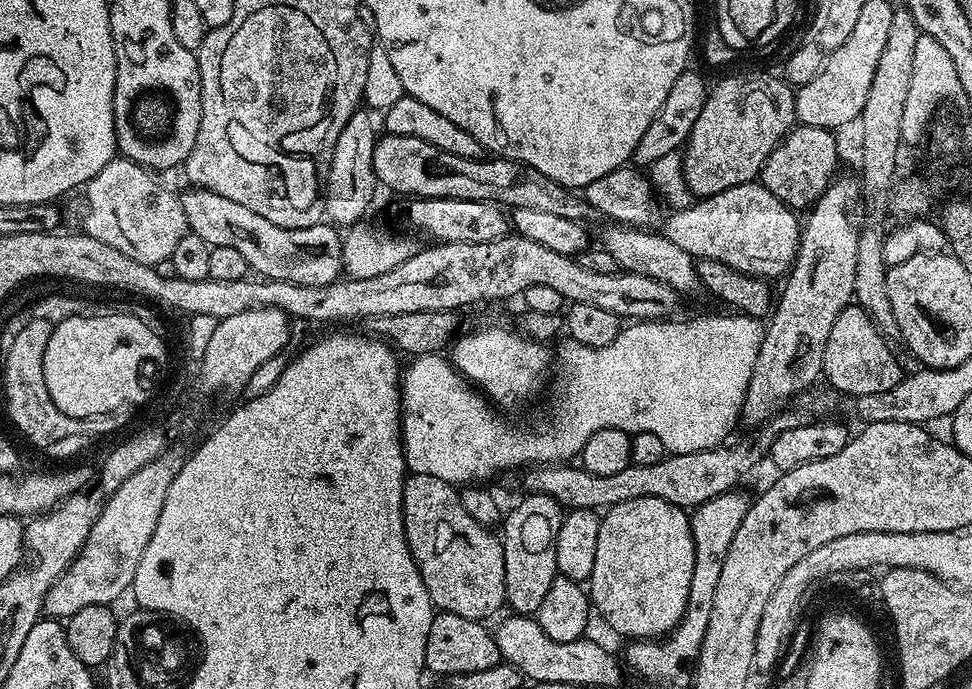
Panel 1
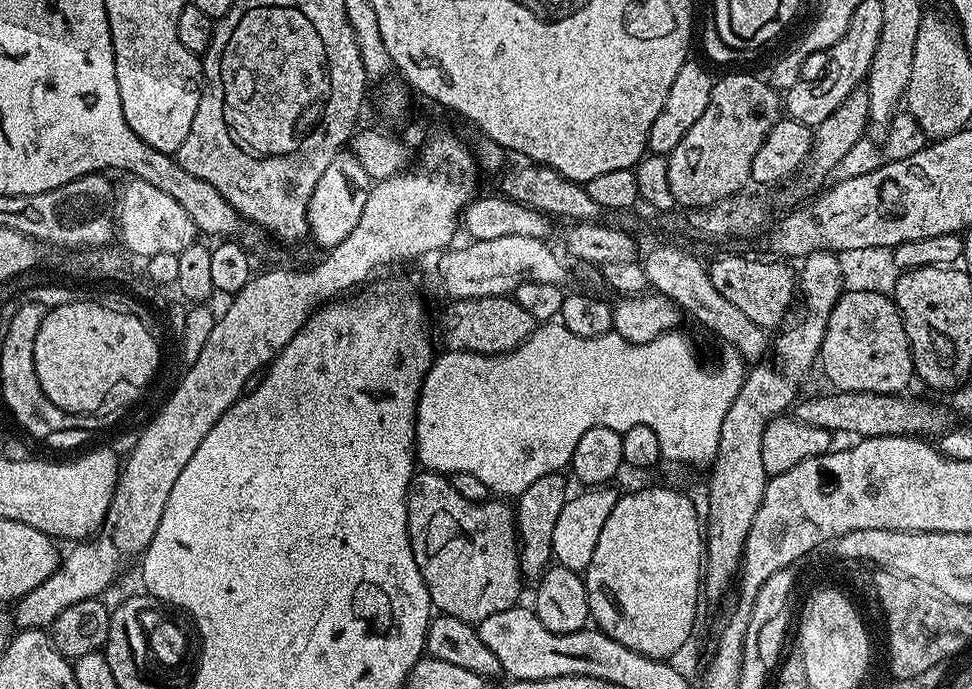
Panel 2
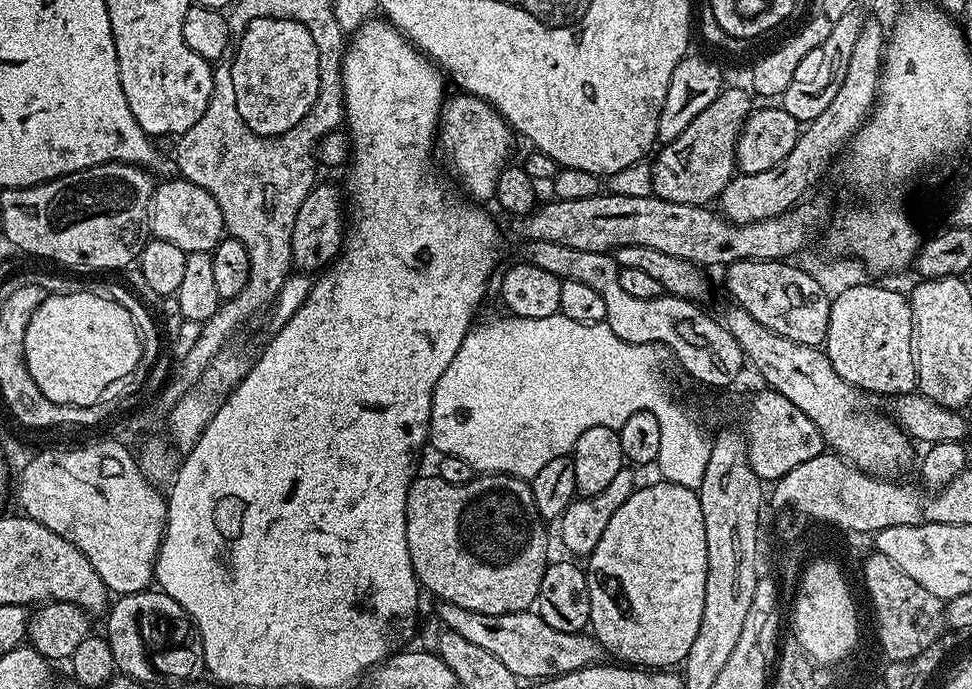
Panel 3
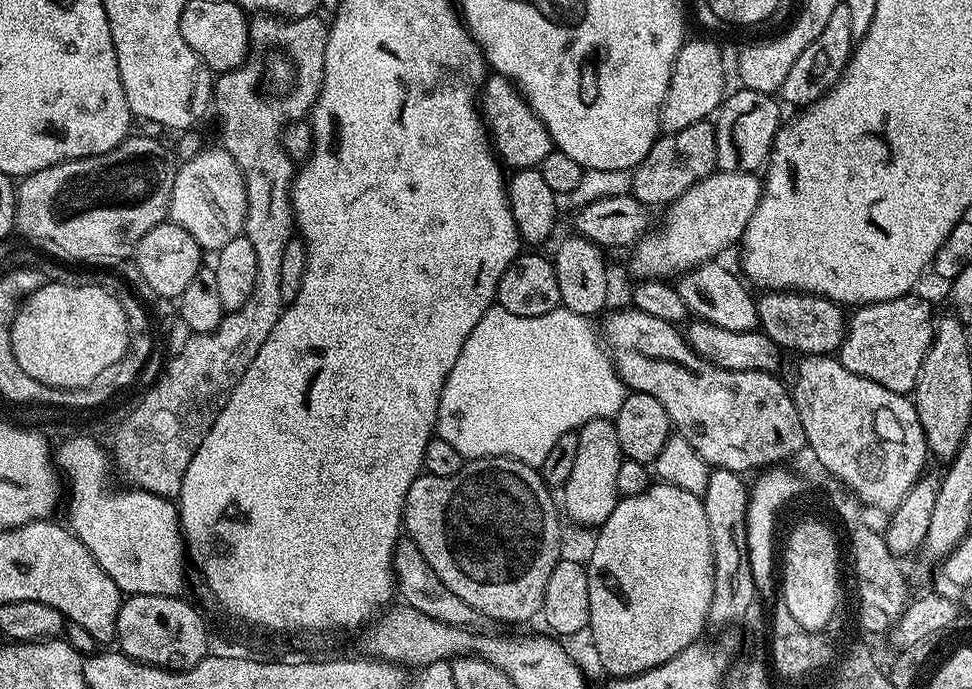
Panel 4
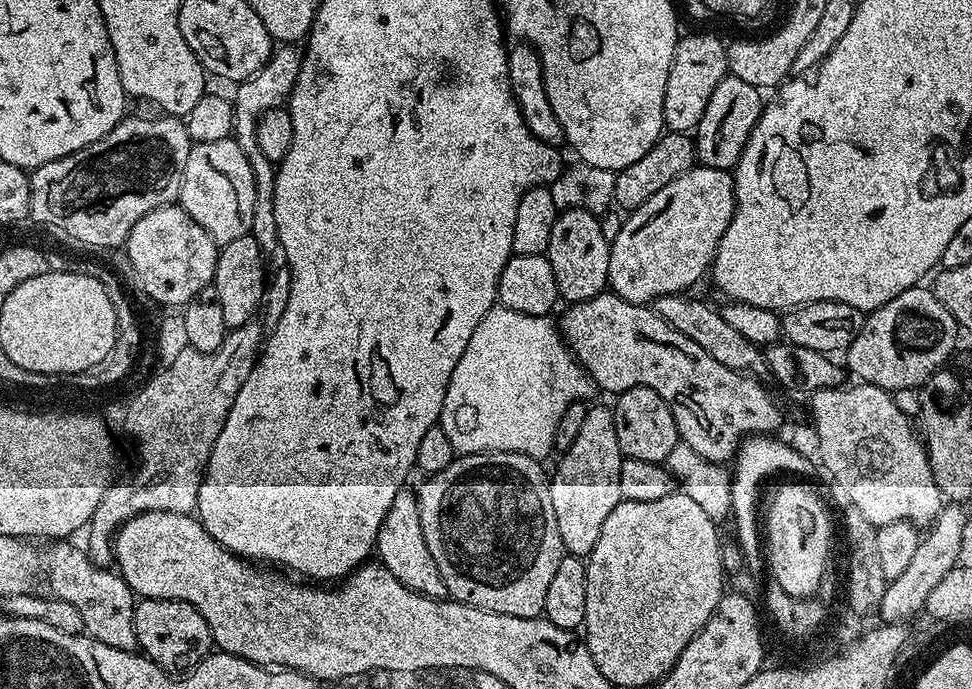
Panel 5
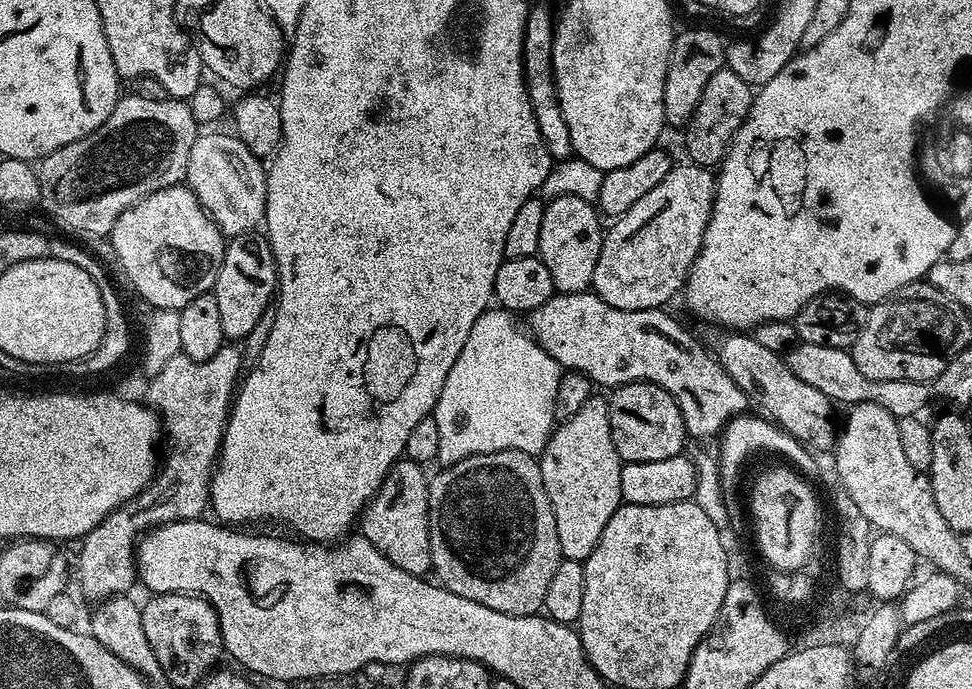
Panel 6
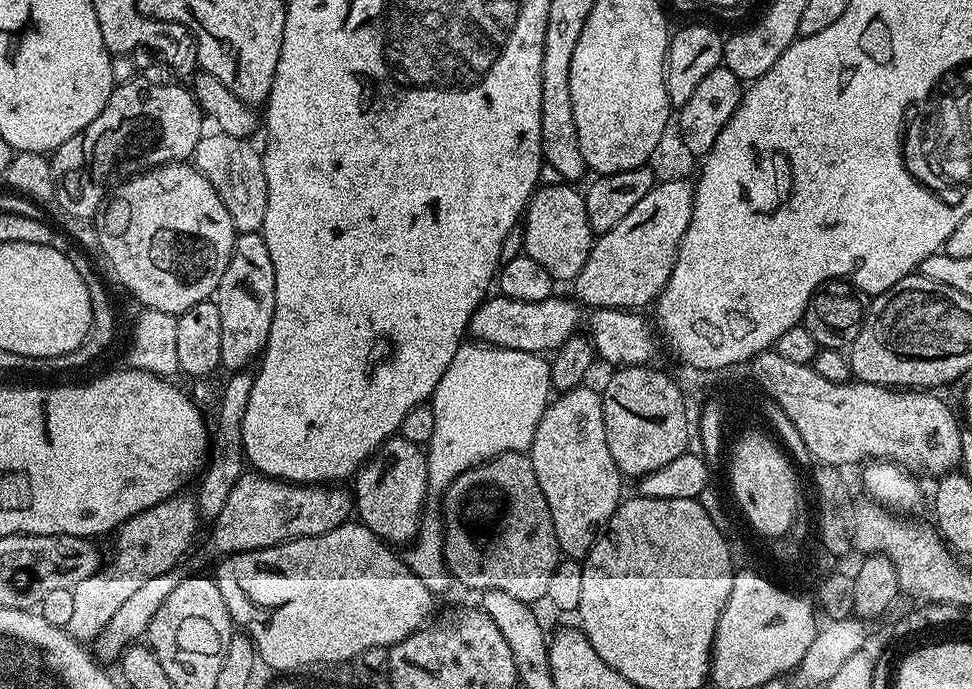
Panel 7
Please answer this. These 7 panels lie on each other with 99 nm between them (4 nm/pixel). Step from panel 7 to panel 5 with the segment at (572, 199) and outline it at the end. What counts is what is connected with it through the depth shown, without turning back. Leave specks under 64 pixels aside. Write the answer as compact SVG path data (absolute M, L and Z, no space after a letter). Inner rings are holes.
M566 208L557 215L550 233L547 258L554 270L559 299L568 304L586 302L608 288L610 236L600 225L601 217L581 208Z

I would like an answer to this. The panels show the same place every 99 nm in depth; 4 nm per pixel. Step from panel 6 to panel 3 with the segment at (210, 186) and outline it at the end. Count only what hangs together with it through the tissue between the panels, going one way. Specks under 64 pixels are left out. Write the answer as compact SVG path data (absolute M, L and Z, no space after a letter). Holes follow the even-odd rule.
M183 178L157 183L152 194L152 207L146 221L151 235L162 242L174 242L183 252L211 252L225 239L226 229L218 202L202 186Z

